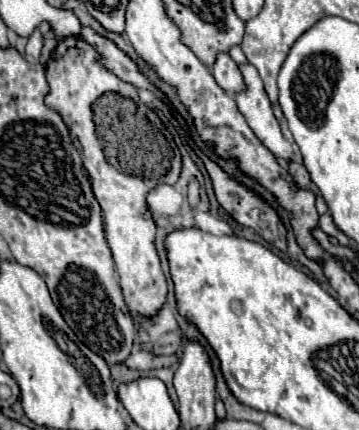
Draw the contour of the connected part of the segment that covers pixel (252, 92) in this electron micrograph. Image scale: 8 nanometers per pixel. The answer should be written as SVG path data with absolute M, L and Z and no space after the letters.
M243 64L239 68L243 70L243 78L247 82L247 90L243 90L243 94L235 94L235 102L237 102L239 112L243 114L249 128L255 132L255 136L277 158L291 162L295 158L291 142L281 132L281 126L273 114L271 102L267 98L261 78L259 78L259 72L251 64Z

